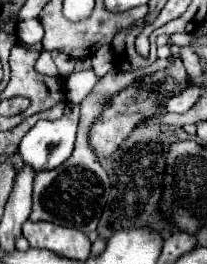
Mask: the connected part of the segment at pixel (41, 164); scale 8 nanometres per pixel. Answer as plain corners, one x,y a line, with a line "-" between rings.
68,104
62,118
40,120
20,142
20,154
36,172
52,170
70,158
76,140
80,108

